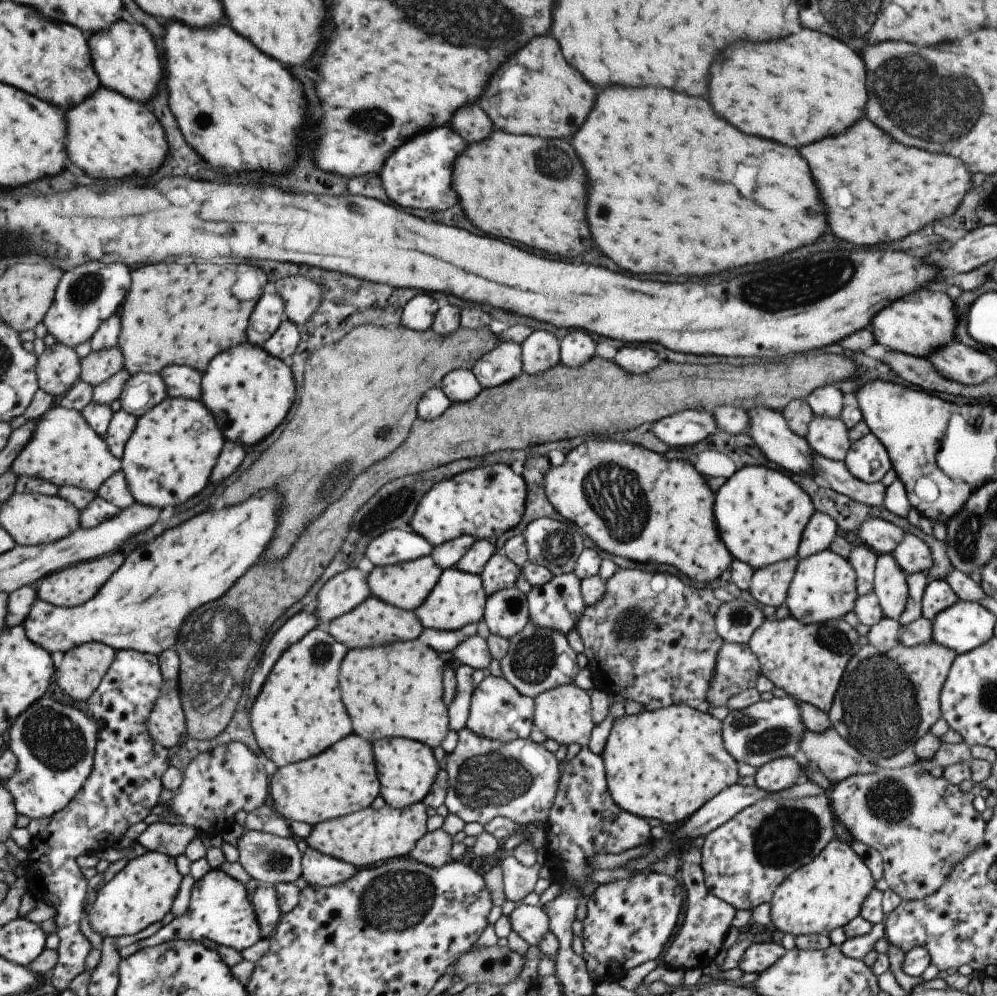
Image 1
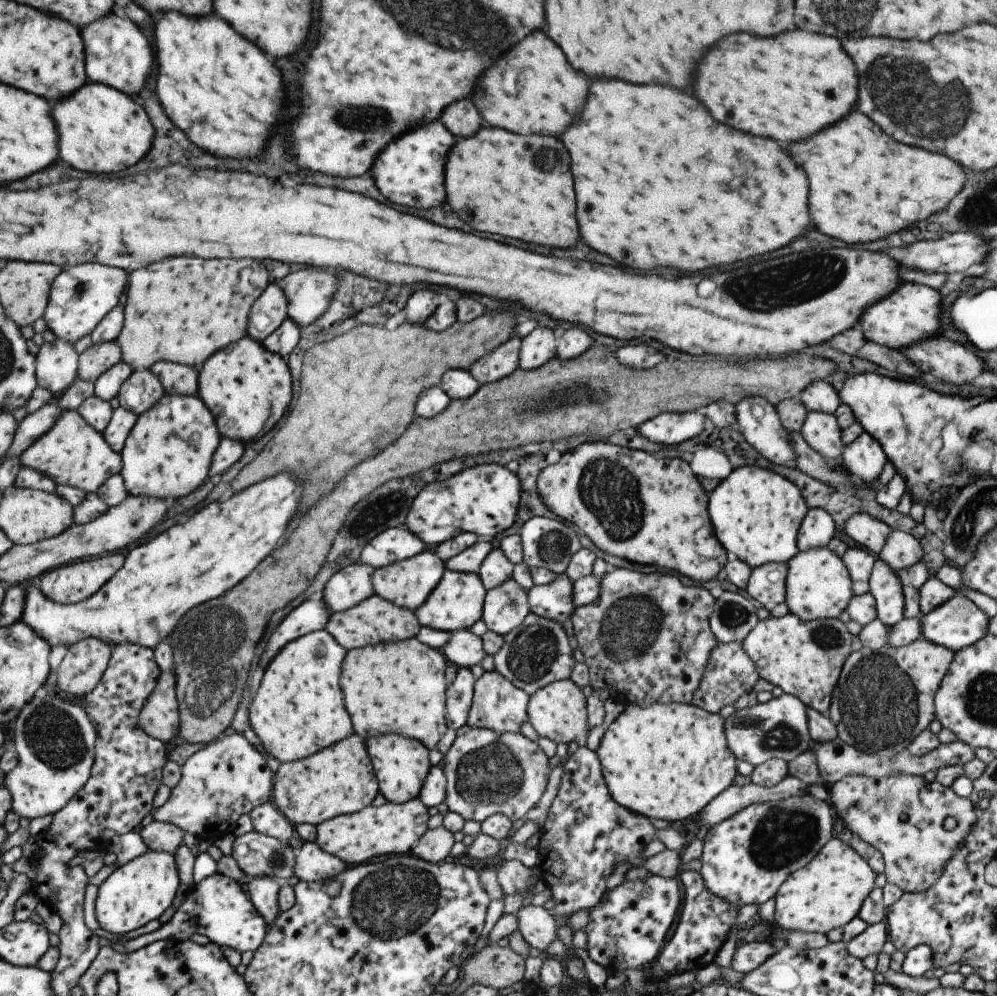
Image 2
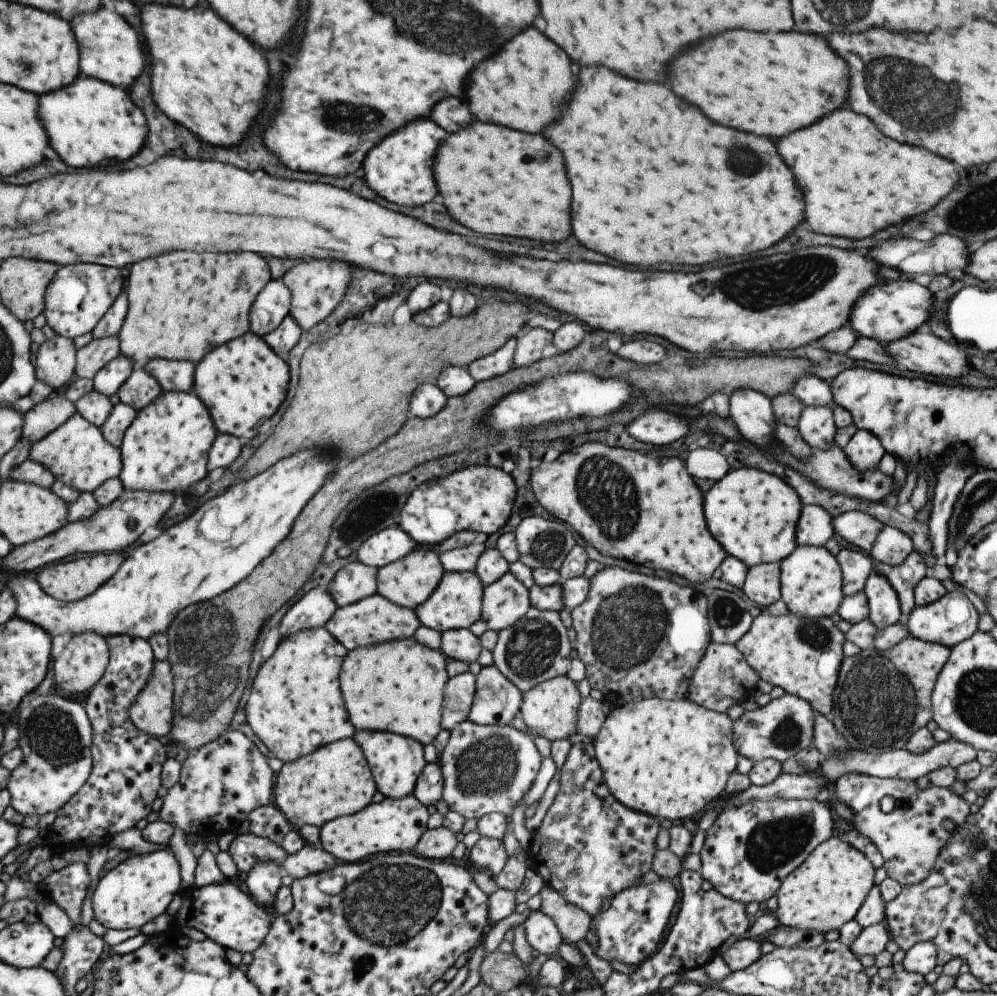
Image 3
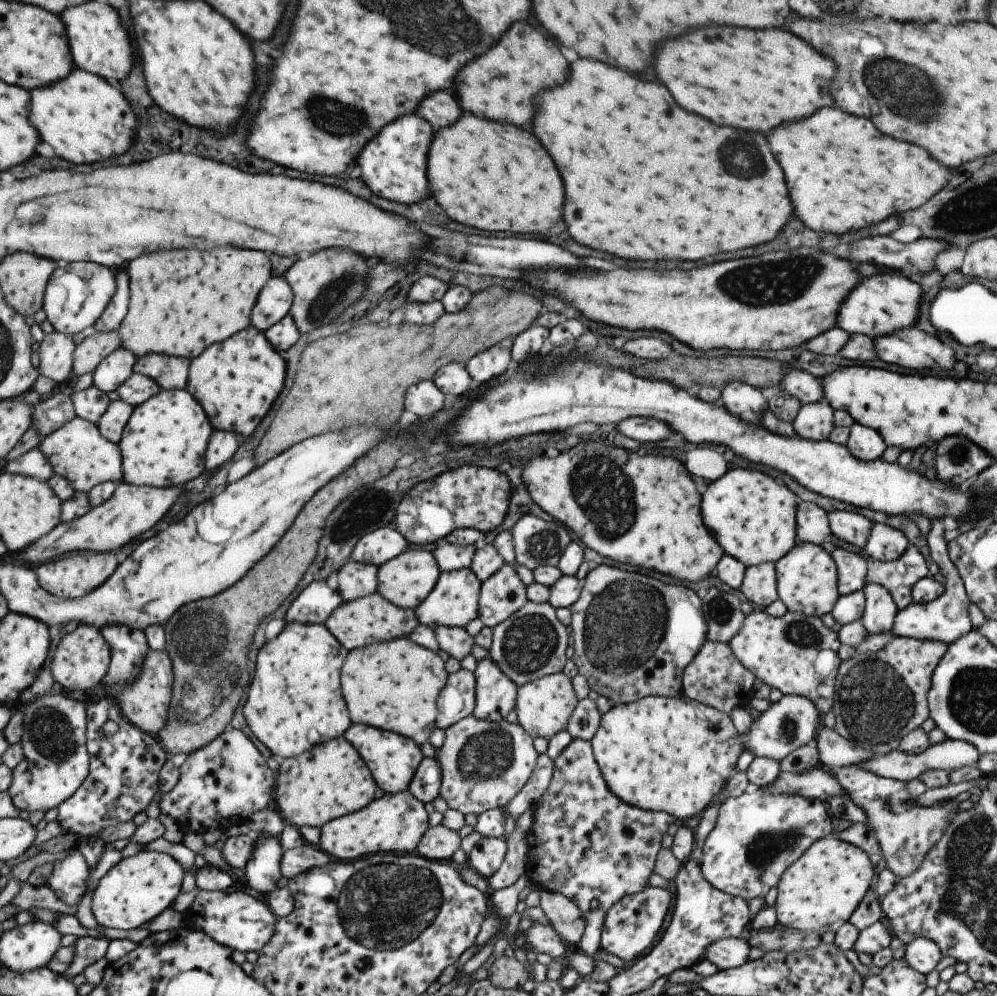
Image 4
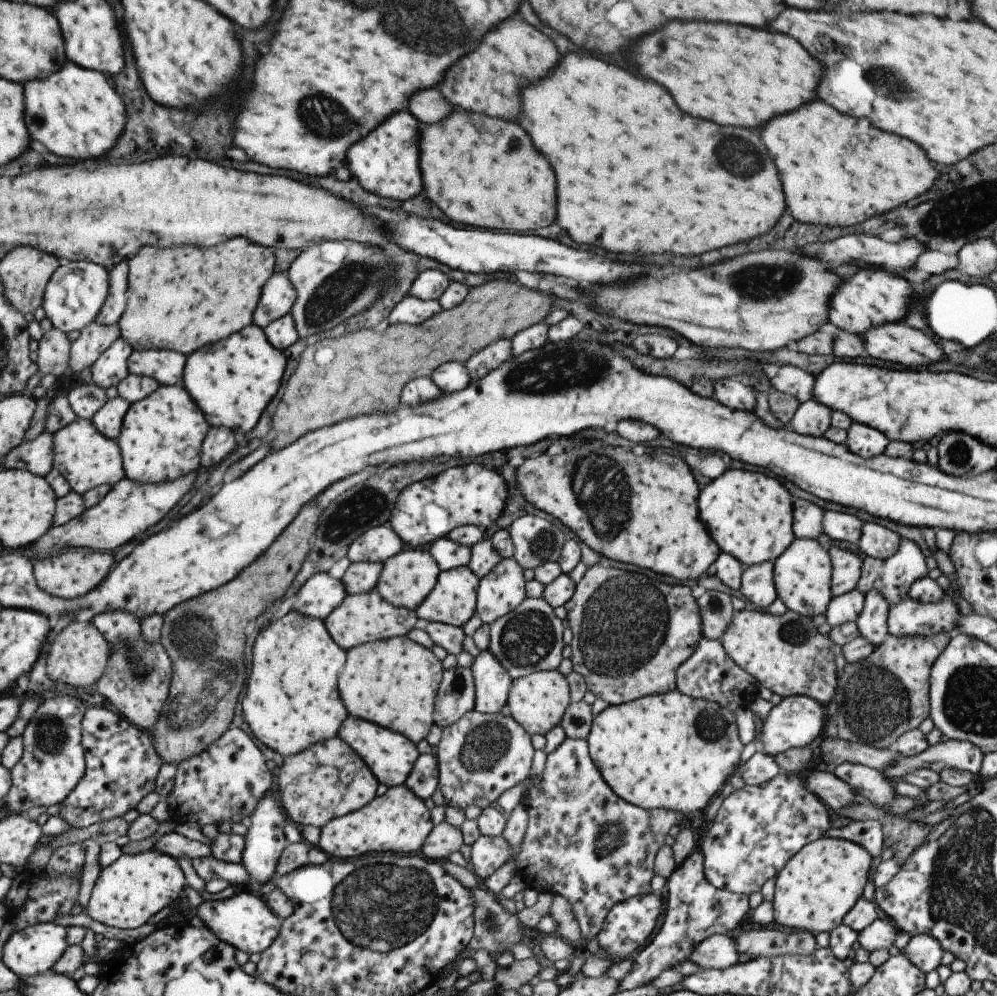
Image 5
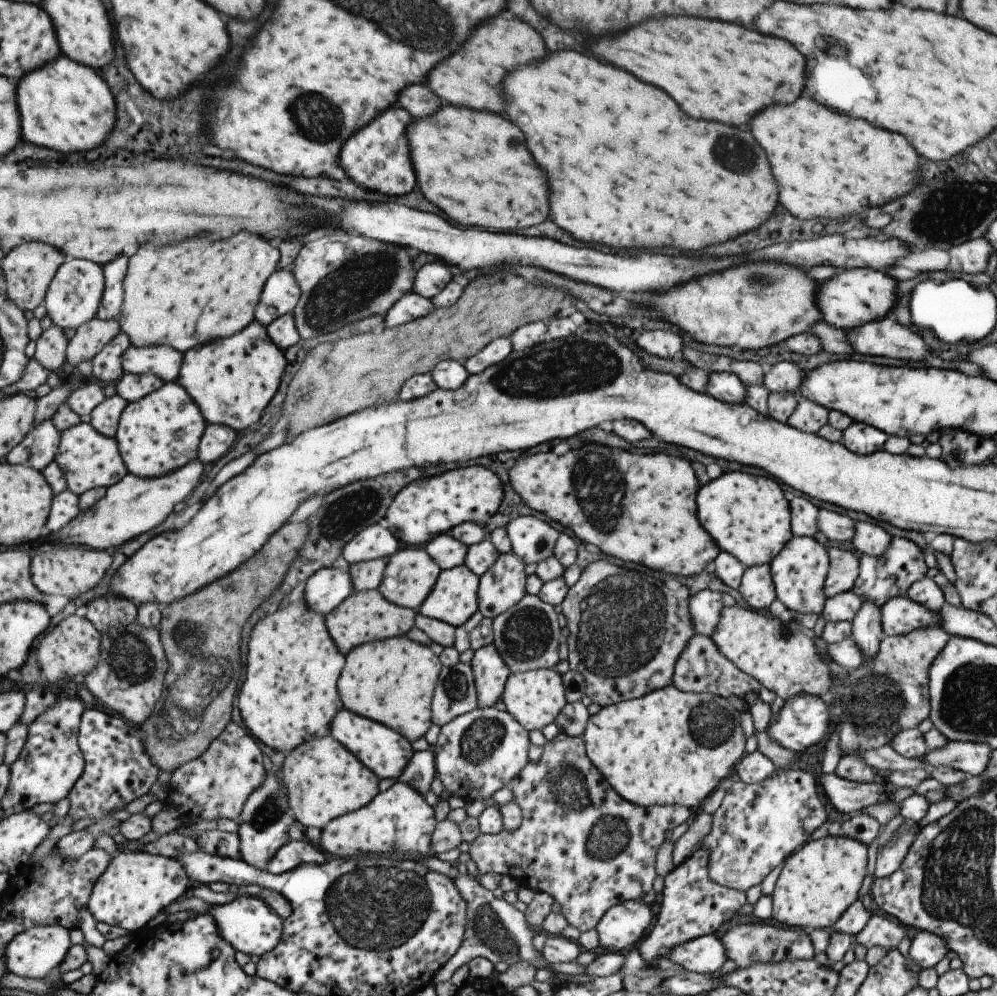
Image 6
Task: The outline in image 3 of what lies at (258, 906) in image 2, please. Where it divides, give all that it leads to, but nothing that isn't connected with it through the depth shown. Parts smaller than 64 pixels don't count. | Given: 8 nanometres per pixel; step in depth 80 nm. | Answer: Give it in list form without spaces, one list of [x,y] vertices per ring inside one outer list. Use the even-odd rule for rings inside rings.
[[[272,861],[258,862],[245,879],[248,894],[261,907],[272,906],[275,893],[280,889],[281,868]]]

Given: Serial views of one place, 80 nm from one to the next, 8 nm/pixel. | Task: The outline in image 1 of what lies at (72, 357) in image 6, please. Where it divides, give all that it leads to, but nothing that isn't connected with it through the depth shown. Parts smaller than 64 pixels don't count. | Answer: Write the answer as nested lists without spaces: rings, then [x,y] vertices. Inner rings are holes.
[[[116,346],[91,350],[87,356],[81,358],[80,381],[95,387],[109,376],[113,376],[115,372],[119,372],[122,367],[122,355]]]

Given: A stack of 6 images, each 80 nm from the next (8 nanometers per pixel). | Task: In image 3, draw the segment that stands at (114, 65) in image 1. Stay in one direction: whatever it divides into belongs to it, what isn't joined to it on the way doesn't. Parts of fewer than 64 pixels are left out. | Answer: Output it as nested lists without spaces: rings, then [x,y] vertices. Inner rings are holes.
[[[101,6],[95,13],[75,16],[71,22],[74,36],[79,45],[79,67],[81,75],[119,87],[129,88],[145,66],[143,44],[139,34],[115,12]]]

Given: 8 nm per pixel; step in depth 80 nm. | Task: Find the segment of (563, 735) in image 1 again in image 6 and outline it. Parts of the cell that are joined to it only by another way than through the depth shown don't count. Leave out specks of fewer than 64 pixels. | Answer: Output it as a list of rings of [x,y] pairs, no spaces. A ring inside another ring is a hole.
[[[554,668],[535,669],[517,674],[509,674],[504,684],[501,700],[506,711],[529,732],[543,730],[544,726],[556,719],[561,707],[566,703],[563,697],[564,688],[561,685],[561,676]]]

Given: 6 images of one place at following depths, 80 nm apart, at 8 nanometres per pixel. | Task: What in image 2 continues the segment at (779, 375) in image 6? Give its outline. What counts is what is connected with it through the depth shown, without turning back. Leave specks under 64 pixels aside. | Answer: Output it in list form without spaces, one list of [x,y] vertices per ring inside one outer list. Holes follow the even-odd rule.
[[[815,381],[807,385],[799,394],[799,400],[807,411],[833,415],[839,406],[837,390],[827,381]]]

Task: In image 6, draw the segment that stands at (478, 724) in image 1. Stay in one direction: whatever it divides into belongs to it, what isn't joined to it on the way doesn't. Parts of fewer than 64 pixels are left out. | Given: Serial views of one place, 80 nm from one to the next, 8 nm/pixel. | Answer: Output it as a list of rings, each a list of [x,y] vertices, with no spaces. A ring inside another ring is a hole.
[[[492,644],[474,650],[470,663],[477,695],[477,708],[493,707],[501,698],[505,681],[510,674],[509,669]]]

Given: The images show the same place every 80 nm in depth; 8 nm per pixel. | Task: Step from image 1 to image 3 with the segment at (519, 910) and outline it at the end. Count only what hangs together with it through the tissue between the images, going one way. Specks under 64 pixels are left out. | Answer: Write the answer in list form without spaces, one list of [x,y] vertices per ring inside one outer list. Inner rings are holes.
[[[540,908],[529,911],[528,914],[524,913],[519,921],[523,925],[526,941],[538,954],[551,956],[558,952],[558,946],[563,940],[553,920]]]

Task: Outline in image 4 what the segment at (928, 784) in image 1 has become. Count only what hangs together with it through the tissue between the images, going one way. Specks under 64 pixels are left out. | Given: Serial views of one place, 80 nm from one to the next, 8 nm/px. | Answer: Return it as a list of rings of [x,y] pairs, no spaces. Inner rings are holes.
[[[855,765],[835,767],[829,772],[839,783],[844,796],[865,812],[865,824],[877,839],[885,868],[898,879],[912,875],[919,868],[926,853],[933,848],[949,826],[952,821],[951,816],[959,812],[957,803],[950,799],[937,801],[931,806],[919,806],[909,795],[905,787],[906,781],[880,777]],[[883,802],[889,802],[889,806],[884,808]]]

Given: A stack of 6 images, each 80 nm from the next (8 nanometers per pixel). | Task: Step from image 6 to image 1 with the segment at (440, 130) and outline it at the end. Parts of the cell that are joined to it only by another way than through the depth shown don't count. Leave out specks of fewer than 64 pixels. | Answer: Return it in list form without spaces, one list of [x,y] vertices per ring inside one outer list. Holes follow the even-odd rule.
[[[491,132],[491,136],[479,144],[467,146],[453,166],[453,190],[465,210],[465,216],[481,232],[495,238],[519,242],[523,246],[543,250],[561,258],[575,258],[593,246],[589,228],[585,224],[585,194],[587,194],[585,170],[571,144],[565,140],[543,140],[533,136],[513,136],[503,132]]]

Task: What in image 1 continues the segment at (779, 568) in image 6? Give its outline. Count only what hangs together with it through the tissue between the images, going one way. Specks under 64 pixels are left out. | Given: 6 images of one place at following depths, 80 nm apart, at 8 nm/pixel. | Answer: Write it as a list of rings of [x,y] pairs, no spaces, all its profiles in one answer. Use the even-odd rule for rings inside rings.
[[[826,549],[797,560],[784,605],[790,617],[801,624],[825,623],[827,620],[842,619],[845,614],[852,612],[857,596],[853,568],[850,568],[846,559]]]

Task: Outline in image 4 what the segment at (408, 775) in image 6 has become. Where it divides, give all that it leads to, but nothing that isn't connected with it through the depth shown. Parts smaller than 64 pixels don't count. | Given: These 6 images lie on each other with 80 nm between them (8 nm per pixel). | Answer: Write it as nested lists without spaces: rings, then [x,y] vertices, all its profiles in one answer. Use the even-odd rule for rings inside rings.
[[[423,757],[413,773],[407,790],[415,800],[425,804],[438,796],[440,784],[440,766],[437,760]]]

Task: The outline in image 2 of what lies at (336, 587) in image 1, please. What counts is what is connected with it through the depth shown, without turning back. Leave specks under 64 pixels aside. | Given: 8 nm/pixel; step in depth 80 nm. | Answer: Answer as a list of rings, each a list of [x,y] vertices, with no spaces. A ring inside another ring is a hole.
[[[349,564],[335,572],[323,588],[323,602],[329,615],[356,606],[374,595],[371,574],[374,569],[365,564]]]

